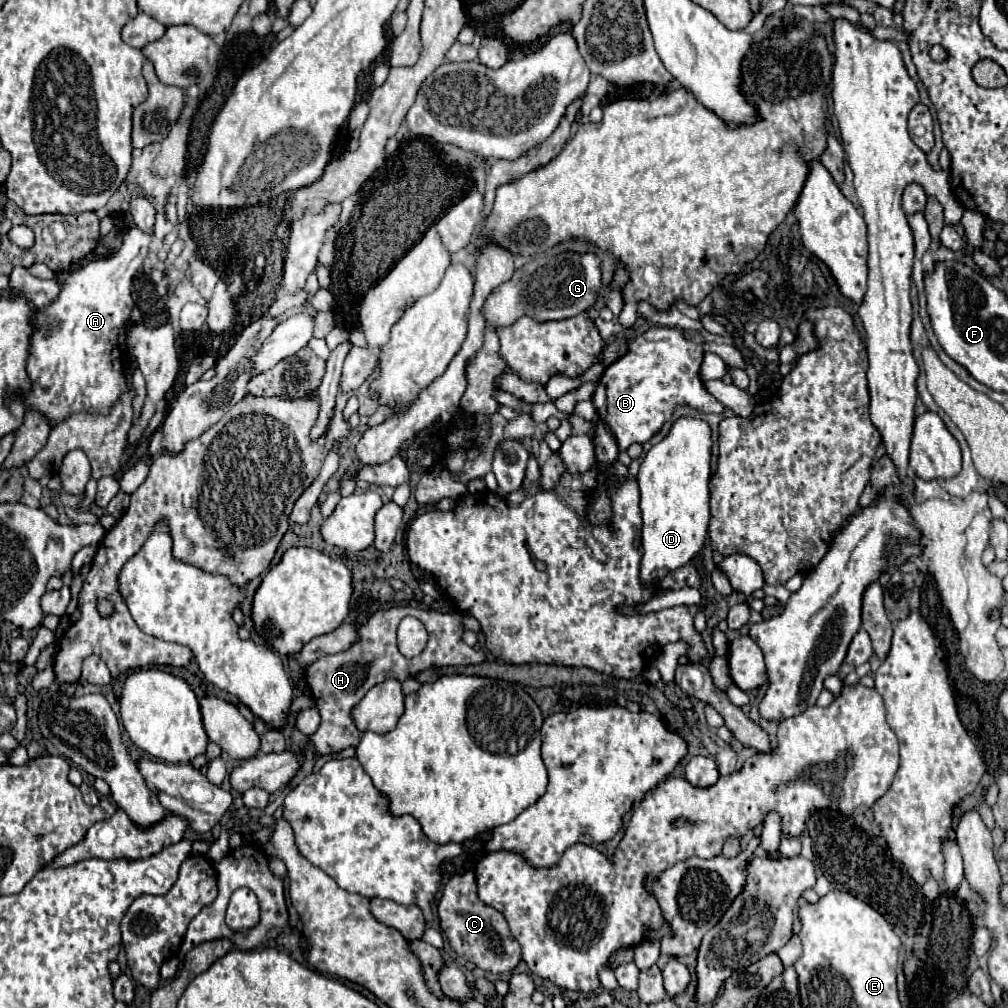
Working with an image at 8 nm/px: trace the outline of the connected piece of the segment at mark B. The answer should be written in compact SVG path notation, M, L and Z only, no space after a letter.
M658 326L640 334L630 344L628 352L604 370L592 396L592 404L616 436L620 450L626 450L634 442L644 444L646 440L650 440L672 416L674 406L678 404L698 408L702 412L724 412L724 406L706 392L702 380L698 378L702 358L708 352L720 356L728 367L745 370L747 366L742 354L733 345L714 344L706 340L694 342L686 338L686 334L678 328Z

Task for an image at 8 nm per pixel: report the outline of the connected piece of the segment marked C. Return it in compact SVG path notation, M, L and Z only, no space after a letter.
M466 872L450 878L450 882L442 890L442 898L438 904L438 918L450 946L460 956L474 962L478 968L500 974L500 972L514 970L516 964L520 962L520 944L512 936L504 916L492 906L480 902L476 894L474 872Z

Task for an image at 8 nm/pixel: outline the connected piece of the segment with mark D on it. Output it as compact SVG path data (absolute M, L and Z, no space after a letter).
M678 418L668 436L652 446L640 464L638 488L642 510L642 564L644 582L660 580L700 554L710 522L710 450L712 430L702 418Z

